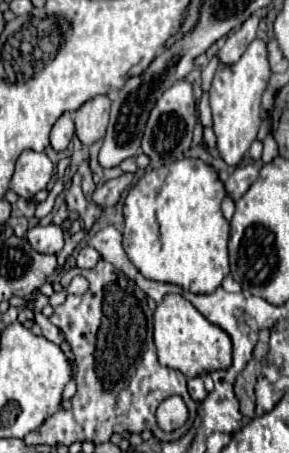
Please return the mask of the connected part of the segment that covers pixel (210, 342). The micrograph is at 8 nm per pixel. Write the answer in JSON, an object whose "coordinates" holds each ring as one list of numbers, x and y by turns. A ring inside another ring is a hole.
{"coordinates":[[168,295,156,307,154,313,154,343,162,365,182,371,186,377,210,373,214,369,226,369,232,363,230,337,216,325,208,323,204,315,184,297]]}

